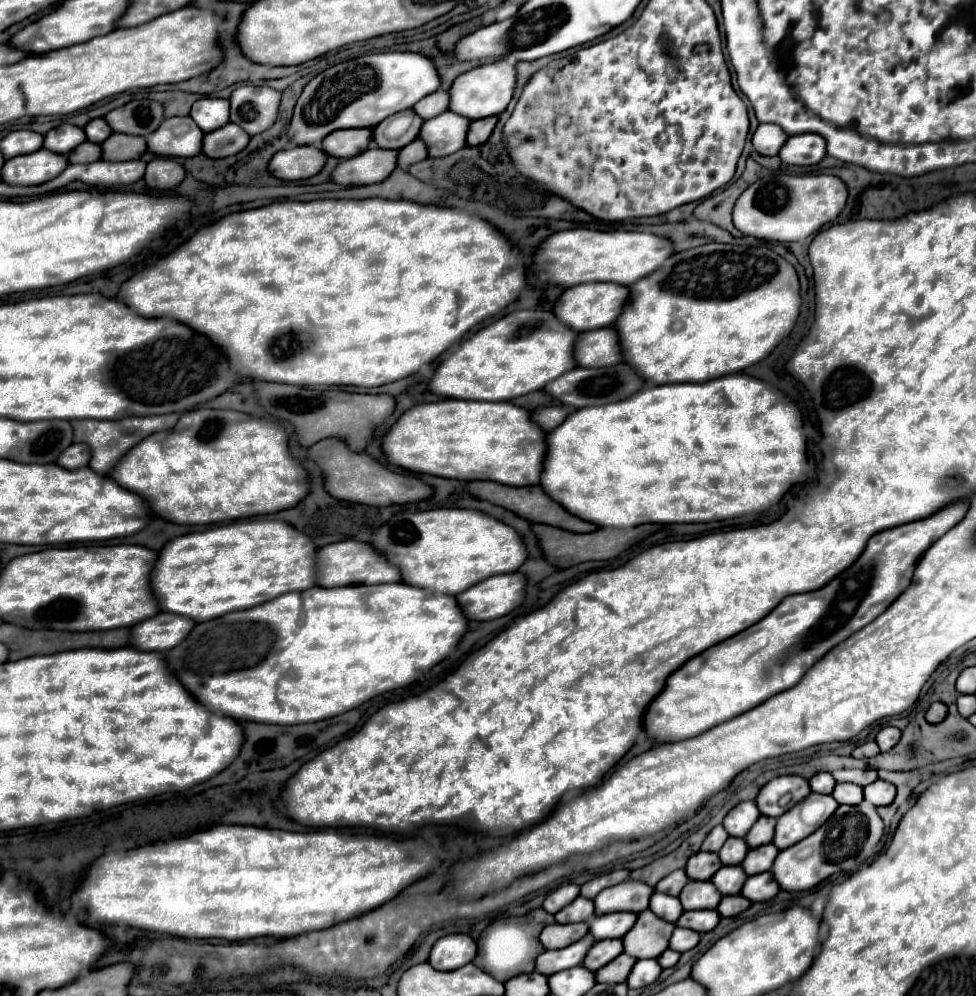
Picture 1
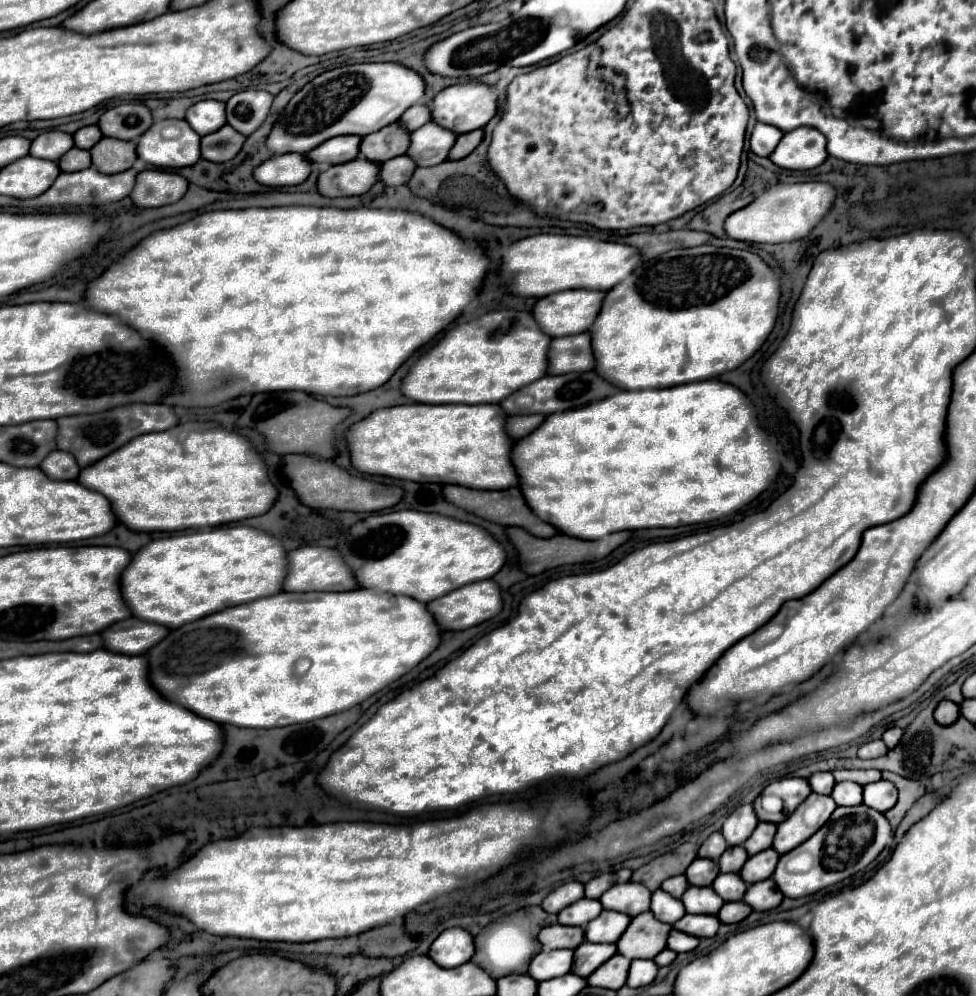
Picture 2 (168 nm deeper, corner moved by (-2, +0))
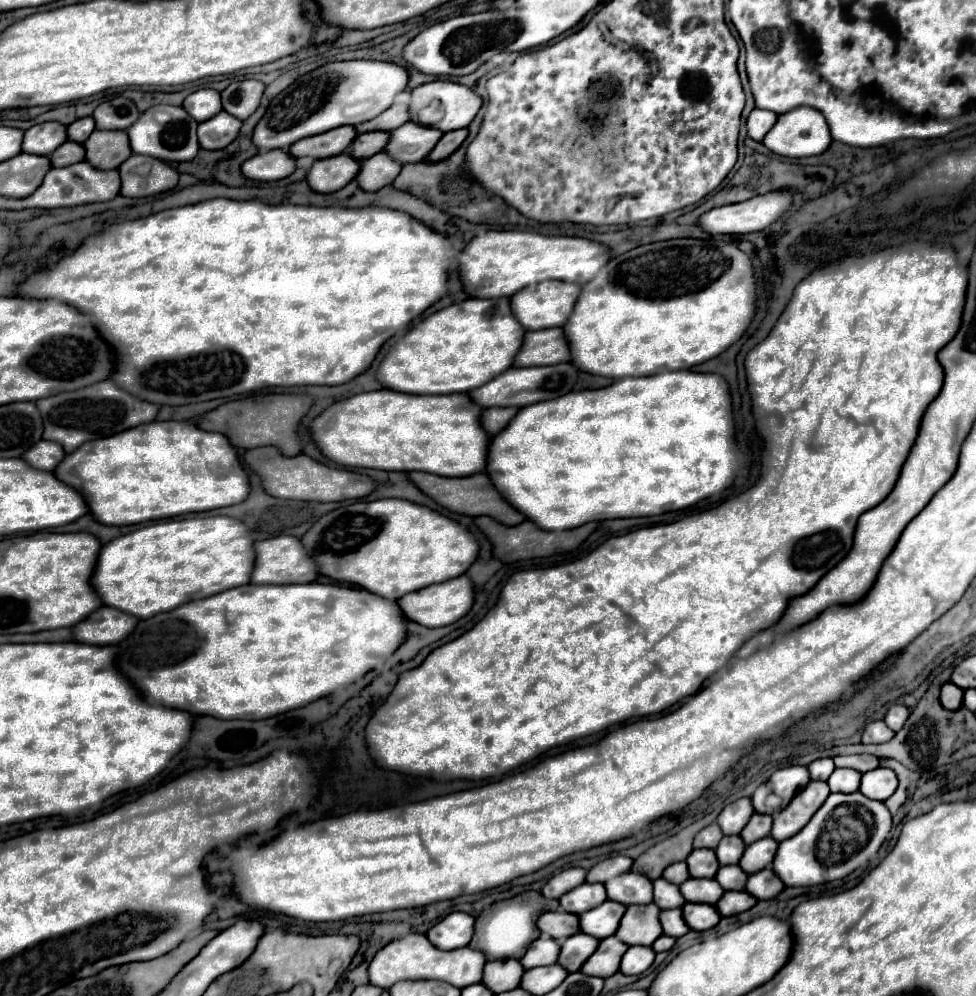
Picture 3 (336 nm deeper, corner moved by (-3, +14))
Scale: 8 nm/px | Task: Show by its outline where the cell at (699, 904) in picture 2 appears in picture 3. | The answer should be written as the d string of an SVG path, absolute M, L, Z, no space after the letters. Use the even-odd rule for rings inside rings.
M689 878L679 888L687 902L703 902L711 906L717 904L725 892L713 878Z

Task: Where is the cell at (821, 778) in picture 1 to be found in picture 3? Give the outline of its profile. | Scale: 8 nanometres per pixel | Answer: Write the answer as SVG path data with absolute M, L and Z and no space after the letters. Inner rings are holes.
M831 758L815 760L807 768L809 768L809 774L811 774L811 780L827 780L833 774L833 770L835 770Z

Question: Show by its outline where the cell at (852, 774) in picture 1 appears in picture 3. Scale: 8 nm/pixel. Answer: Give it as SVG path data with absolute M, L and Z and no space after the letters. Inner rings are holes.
M857 754L857 756L835 756L835 766L837 768L853 768L857 772L869 772L879 768L879 758L871 754Z

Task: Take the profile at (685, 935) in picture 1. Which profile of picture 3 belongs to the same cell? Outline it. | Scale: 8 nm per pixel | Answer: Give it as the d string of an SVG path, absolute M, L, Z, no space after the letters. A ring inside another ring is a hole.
M673 908L673 910L663 910L661 916L661 926L663 926L663 934L665 936L673 936L673 938L681 938L689 932L689 926L683 920L681 908Z

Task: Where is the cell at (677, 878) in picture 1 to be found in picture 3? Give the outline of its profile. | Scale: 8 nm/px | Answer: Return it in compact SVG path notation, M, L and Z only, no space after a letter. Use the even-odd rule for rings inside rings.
M677 862L677 864L671 864L665 868L663 872L663 878L673 882L673 884L683 884L687 878L689 878L689 872L687 872L687 864L685 862Z

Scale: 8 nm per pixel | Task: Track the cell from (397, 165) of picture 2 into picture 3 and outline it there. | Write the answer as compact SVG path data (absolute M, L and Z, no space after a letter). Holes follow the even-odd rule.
M379 152L367 160L361 160L361 170L357 174L359 186L367 192L379 190L387 184L391 184L395 180L395 176L399 176L403 164L397 162L391 154L387 152Z

